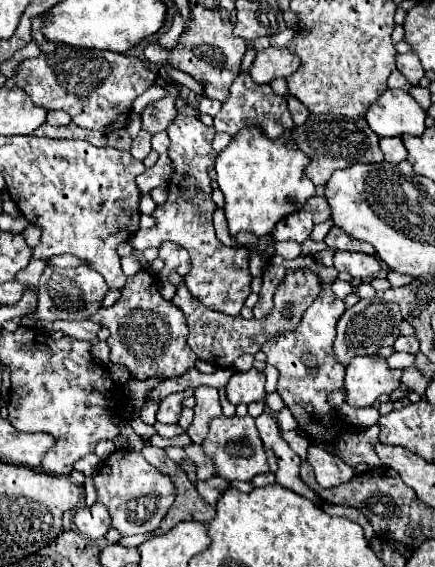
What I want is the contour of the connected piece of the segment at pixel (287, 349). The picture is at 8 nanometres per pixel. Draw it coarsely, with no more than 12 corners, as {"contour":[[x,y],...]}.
{"contour":[[322,292],[262,352],[300,432],[348,466],[382,466],[380,428],[342,426],[328,394],[346,306]]}

